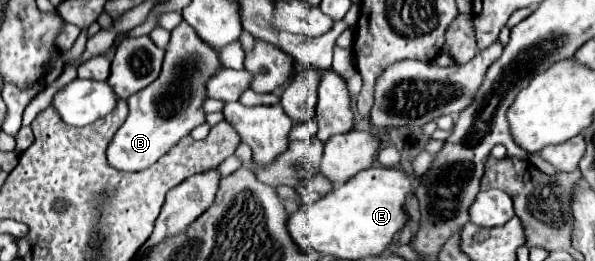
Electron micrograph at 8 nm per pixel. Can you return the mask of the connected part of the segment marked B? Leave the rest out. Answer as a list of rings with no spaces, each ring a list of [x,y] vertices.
[[[184,20],[170,34],[160,76],[126,100],[128,118],[108,146],[108,162],[118,170],[136,172],[148,168],[184,136],[188,136],[192,128],[206,122],[202,104],[206,100],[208,80],[222,68],[218,52],[200,40],[200,36]]]

